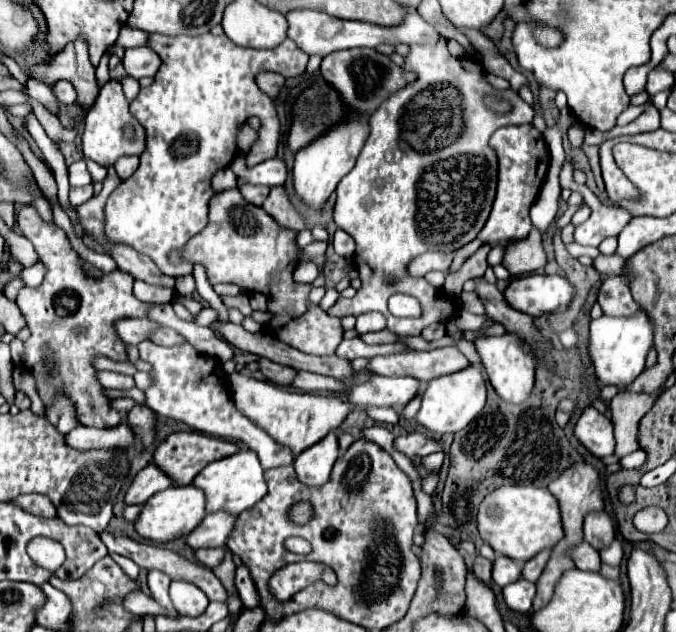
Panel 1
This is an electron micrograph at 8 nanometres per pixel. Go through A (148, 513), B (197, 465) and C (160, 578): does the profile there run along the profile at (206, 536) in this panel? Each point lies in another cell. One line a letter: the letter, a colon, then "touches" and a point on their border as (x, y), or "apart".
A: touches (197, 526)
B: apart
C: apart

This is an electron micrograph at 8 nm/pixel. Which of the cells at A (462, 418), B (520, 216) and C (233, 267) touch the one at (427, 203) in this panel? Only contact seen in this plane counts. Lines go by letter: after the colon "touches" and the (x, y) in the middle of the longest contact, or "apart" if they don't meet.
A: touches (447, 374)
B: touches (497, 169)
C: touches (333, 315)

